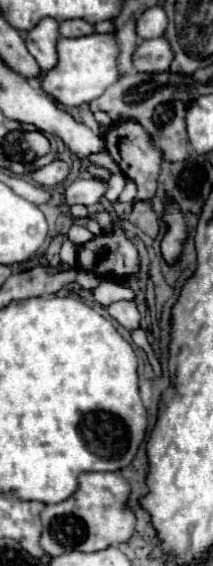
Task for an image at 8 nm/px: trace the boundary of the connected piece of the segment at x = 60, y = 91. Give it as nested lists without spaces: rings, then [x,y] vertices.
[[[93,33],[89,37],[77,39],[59,39],[57,43],[59,63],[49,73],[41,75],[43,91],[53,95],[65,107],[79,107],[81,103],[89,103],[105,93],[119,79],[117,57],[119,57],[119,43],[113,33]]]

